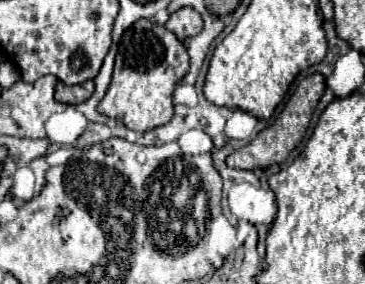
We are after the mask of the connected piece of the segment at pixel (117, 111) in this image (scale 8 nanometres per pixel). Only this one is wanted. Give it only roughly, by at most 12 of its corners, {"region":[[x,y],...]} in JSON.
{"region":[[140,19],[120,39],[98,111],[132,131],[174,115],[188,53]]}

